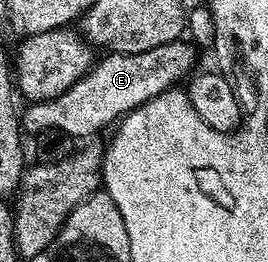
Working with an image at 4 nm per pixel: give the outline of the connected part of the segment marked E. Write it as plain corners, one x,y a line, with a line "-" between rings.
185,38
155,46
155,50
143,50
139,54
114,52
102,55
102,60
100,57
89,73
71,86
71,90
50,100
30,103
29,109
23,112
24,131
32,134
65,132
74,138
93,136
108,124
116,125
151,98
170,91
176,85
173,84
176,80
184,81
194,71
192,68
197,55
198,49

